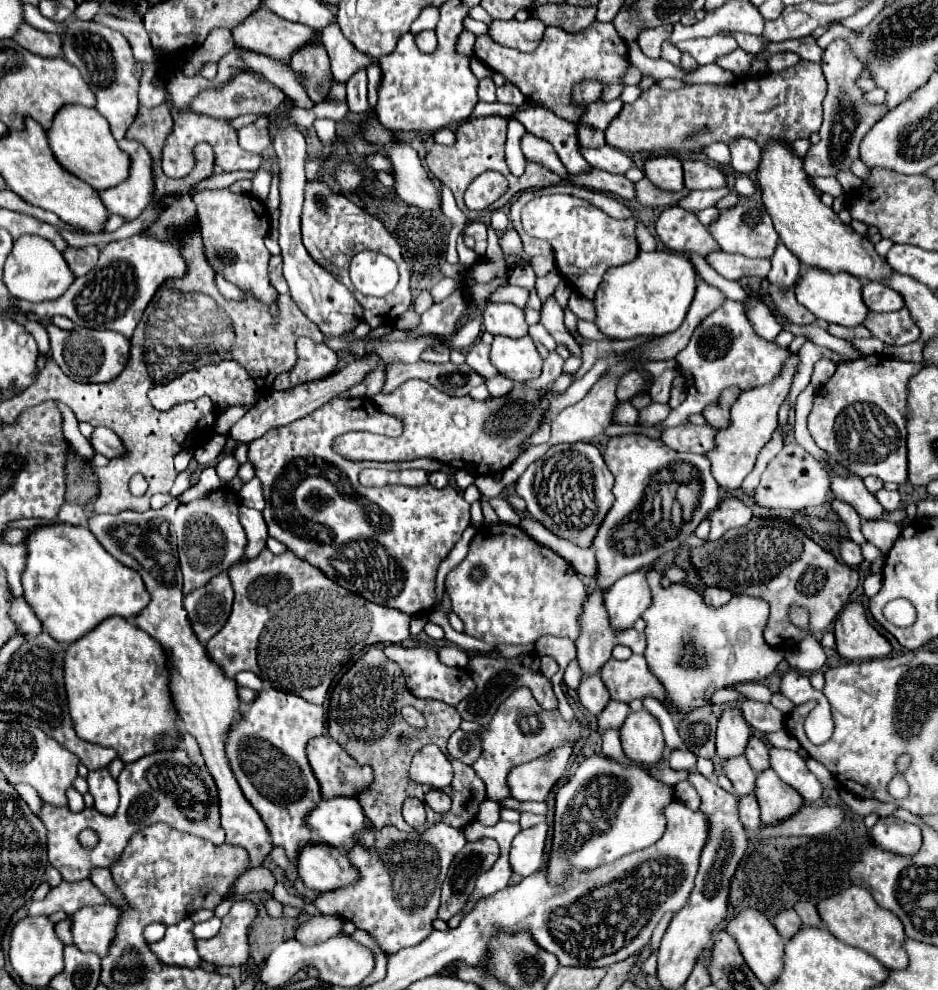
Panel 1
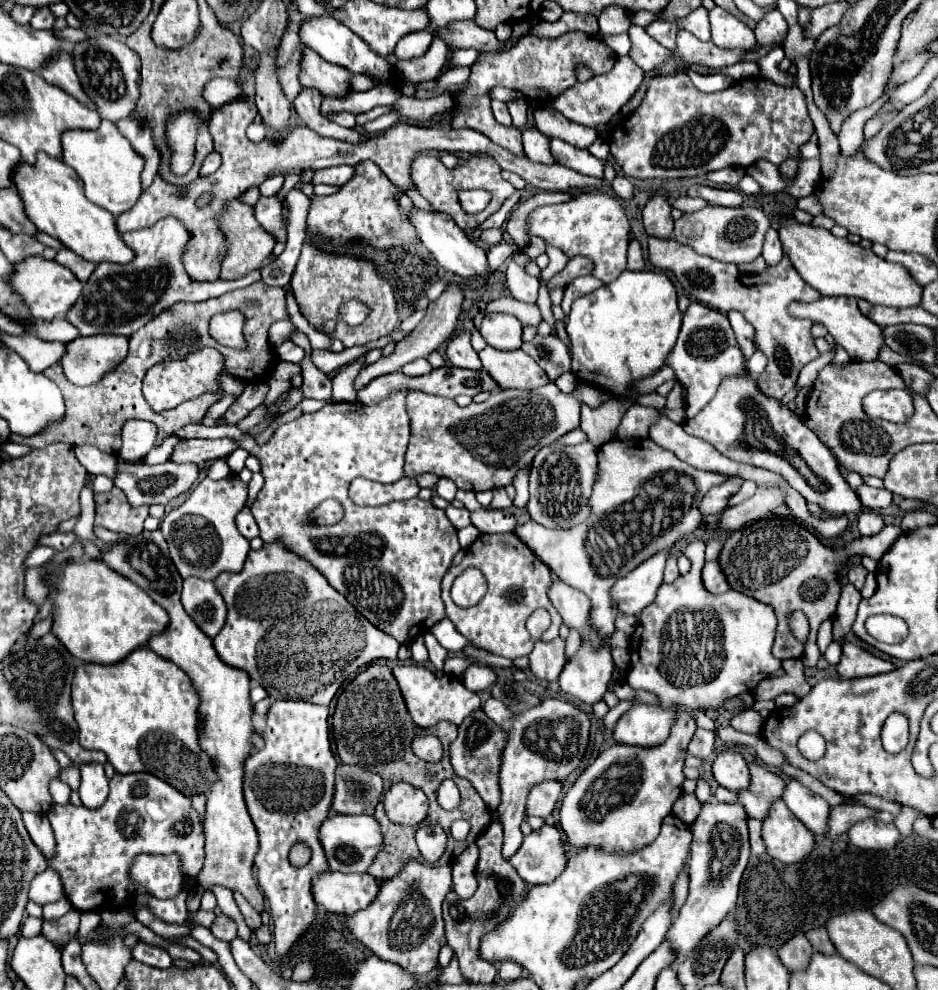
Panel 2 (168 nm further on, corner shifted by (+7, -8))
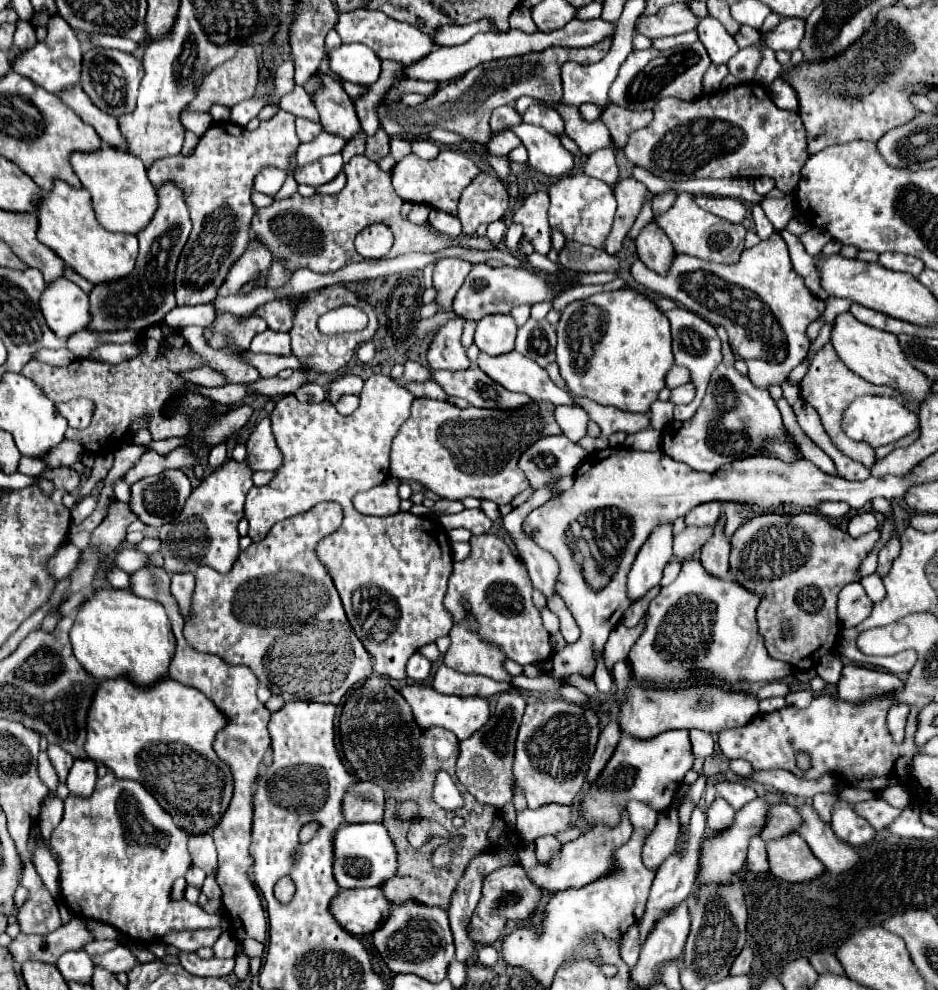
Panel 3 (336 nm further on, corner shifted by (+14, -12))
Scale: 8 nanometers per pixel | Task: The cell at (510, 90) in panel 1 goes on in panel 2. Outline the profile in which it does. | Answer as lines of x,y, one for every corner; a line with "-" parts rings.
492,101
492,111
494,111
494,117
502,123
502,125
512,125
512,117
508,113
508,107
502,103
502,101

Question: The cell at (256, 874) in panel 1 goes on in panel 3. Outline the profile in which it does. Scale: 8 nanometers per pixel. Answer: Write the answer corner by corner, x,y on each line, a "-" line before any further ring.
246,939
242,942
244,953
249,959
262,956
264,953
265,945
261,942
258,942
254,939

